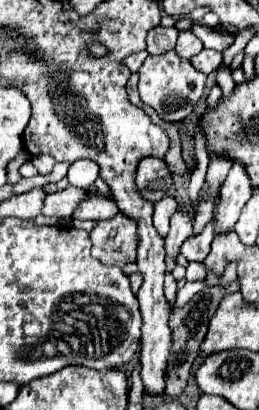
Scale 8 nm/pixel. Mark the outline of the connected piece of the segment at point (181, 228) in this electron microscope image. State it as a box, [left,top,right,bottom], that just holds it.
[164,213,192,273]

